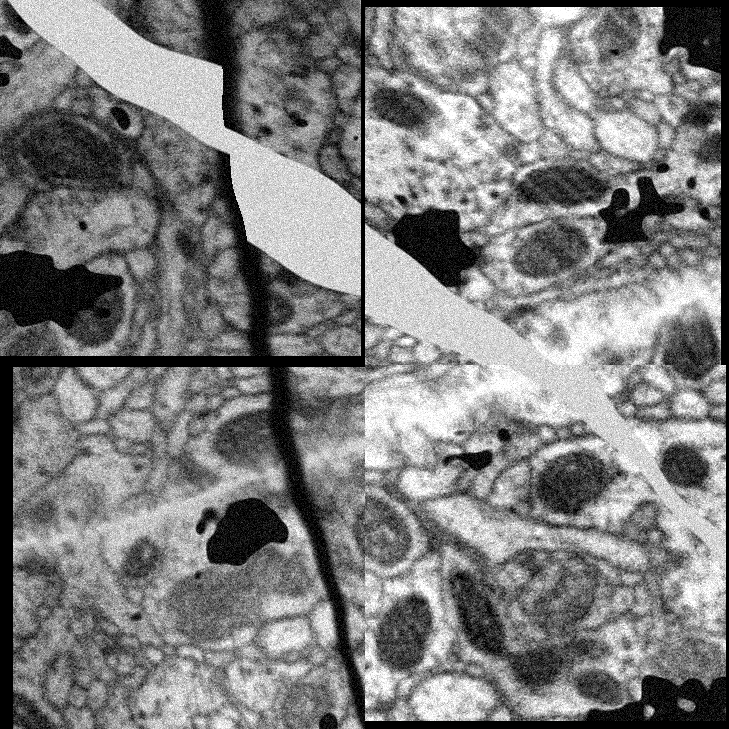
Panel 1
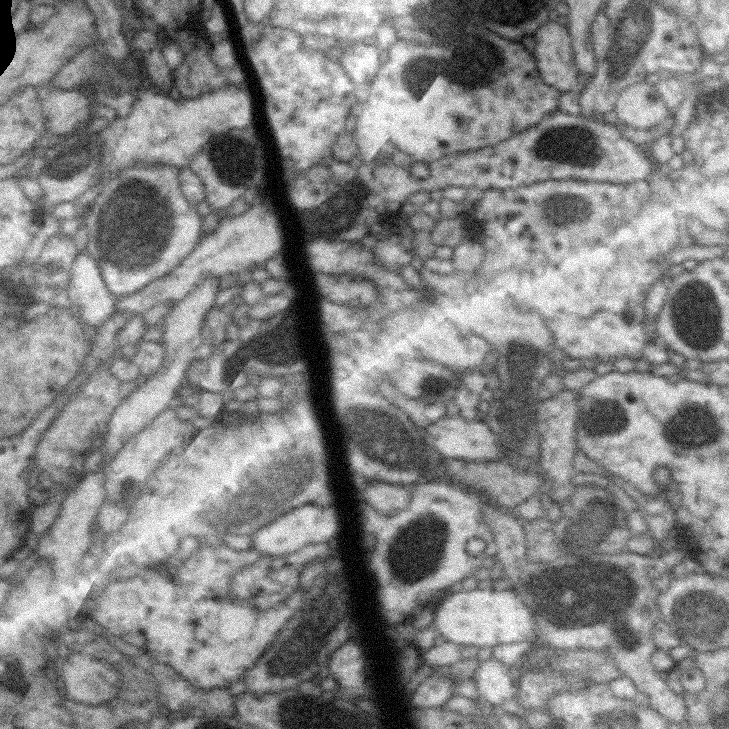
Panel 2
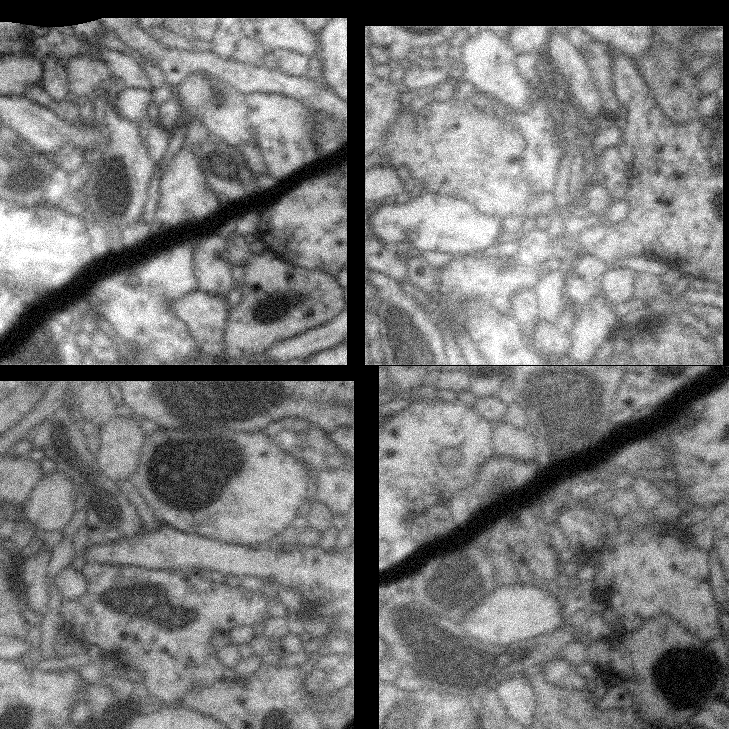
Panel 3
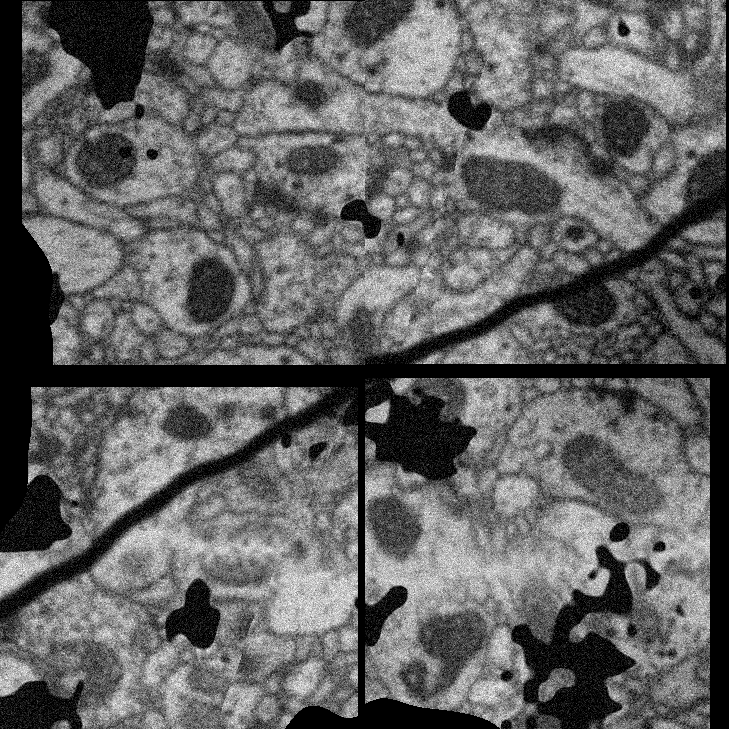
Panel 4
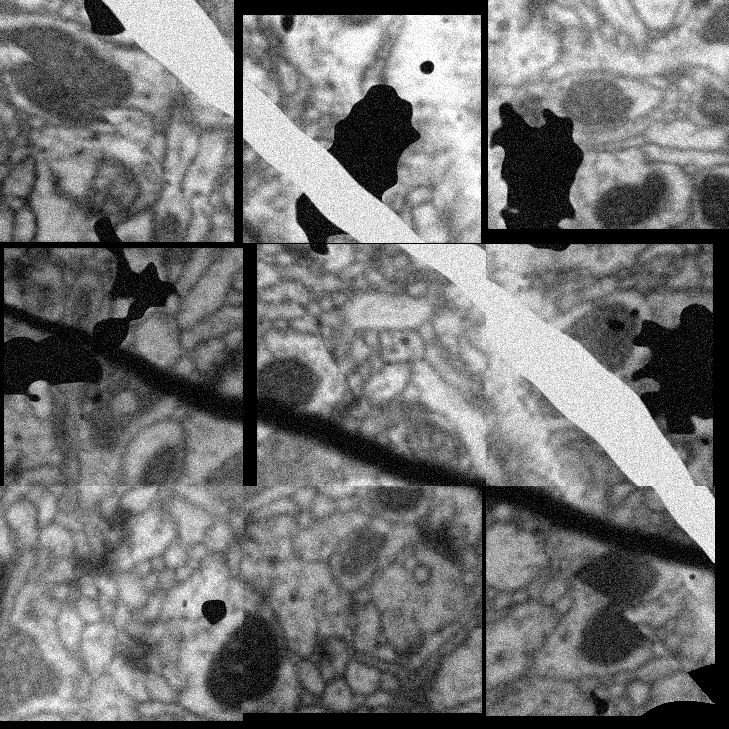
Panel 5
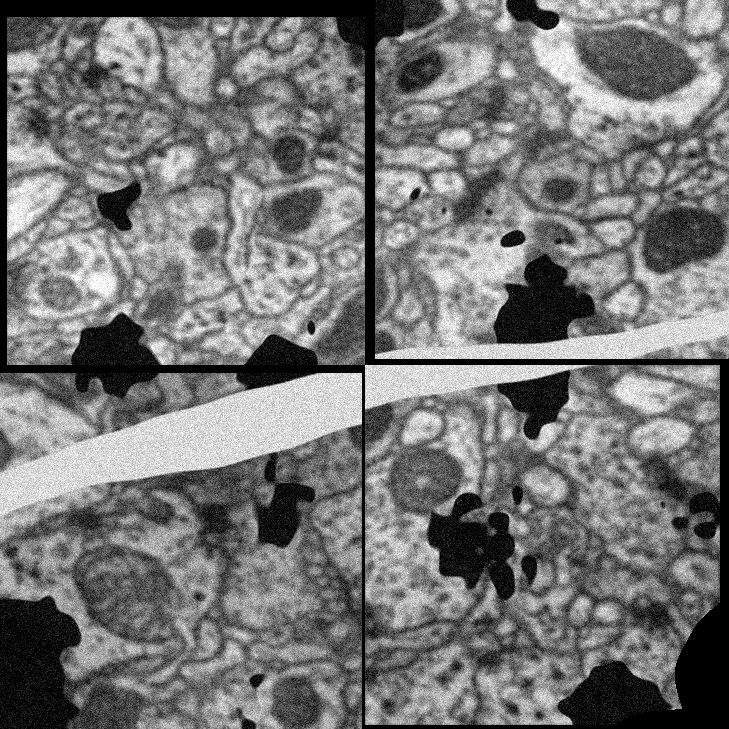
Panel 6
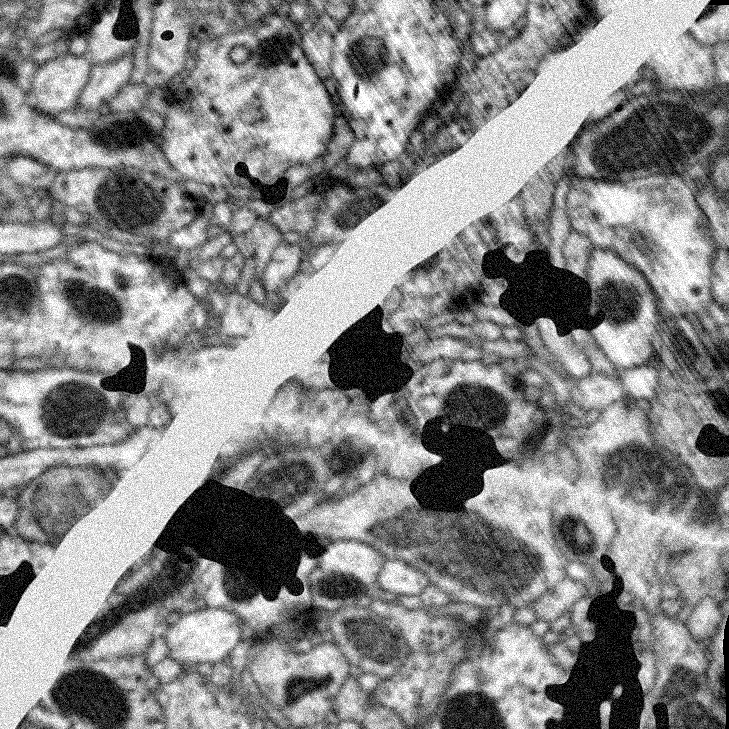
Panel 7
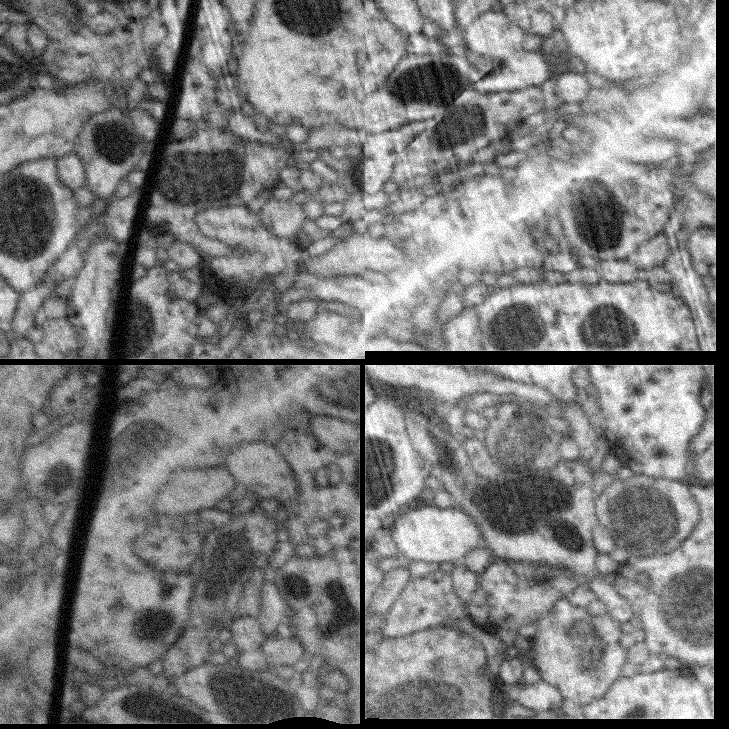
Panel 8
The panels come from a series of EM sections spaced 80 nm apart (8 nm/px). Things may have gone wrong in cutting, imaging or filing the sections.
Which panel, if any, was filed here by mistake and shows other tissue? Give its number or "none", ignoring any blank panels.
6

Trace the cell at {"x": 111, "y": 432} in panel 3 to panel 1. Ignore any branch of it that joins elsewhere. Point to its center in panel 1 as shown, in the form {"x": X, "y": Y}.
{"x": 516, "y": 112}

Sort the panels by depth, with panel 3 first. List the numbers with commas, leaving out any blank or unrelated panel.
3, 4, 2, 8, 1, 7, 5

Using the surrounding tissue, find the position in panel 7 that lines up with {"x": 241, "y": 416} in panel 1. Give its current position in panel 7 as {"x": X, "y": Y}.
{"x": 488, "y": 385}

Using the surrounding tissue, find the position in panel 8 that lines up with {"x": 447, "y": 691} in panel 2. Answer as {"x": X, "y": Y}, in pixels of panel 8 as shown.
{"x": 426, "y": 608}

